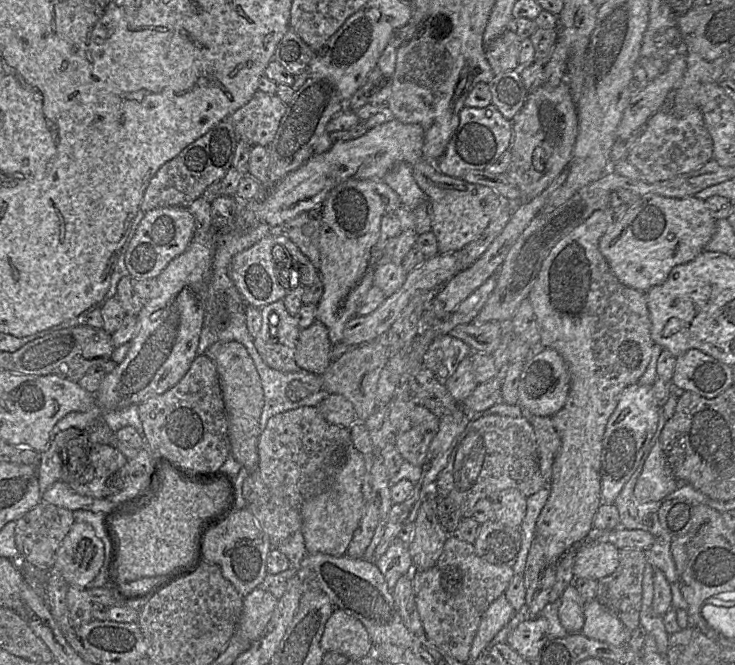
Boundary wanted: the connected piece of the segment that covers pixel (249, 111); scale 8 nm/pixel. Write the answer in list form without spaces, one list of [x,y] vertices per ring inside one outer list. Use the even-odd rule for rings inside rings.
[[[257,90],[253,97],[227,119],[238,140],[267,147],[274,139],[286,106],[277,94]]]

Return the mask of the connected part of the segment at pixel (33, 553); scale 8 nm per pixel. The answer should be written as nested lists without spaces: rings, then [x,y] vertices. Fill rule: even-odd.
[[[41,502],[16,520],[15,542],[21,561],[42,571],[49,571],[55,563],[56,552],[74,524],[73,512],[56,505]]]

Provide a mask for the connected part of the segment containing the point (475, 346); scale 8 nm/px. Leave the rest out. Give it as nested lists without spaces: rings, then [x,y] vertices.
[[[475,321],[458,325],[449,334],[465,342],[473,353],[493,354],[501,342],[502,330],[498,322]]]

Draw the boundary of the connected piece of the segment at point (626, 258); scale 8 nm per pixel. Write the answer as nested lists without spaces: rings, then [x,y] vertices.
[[[646,195],[639,198],[619,221],[612,222],[599,241],[599,250],[613,274],[622,284],[647,292],[651,287],[663,284],[672,268],[693,260],[703,251],[714,233],[715,221],[706,203],[695,196],[666,198]]]

